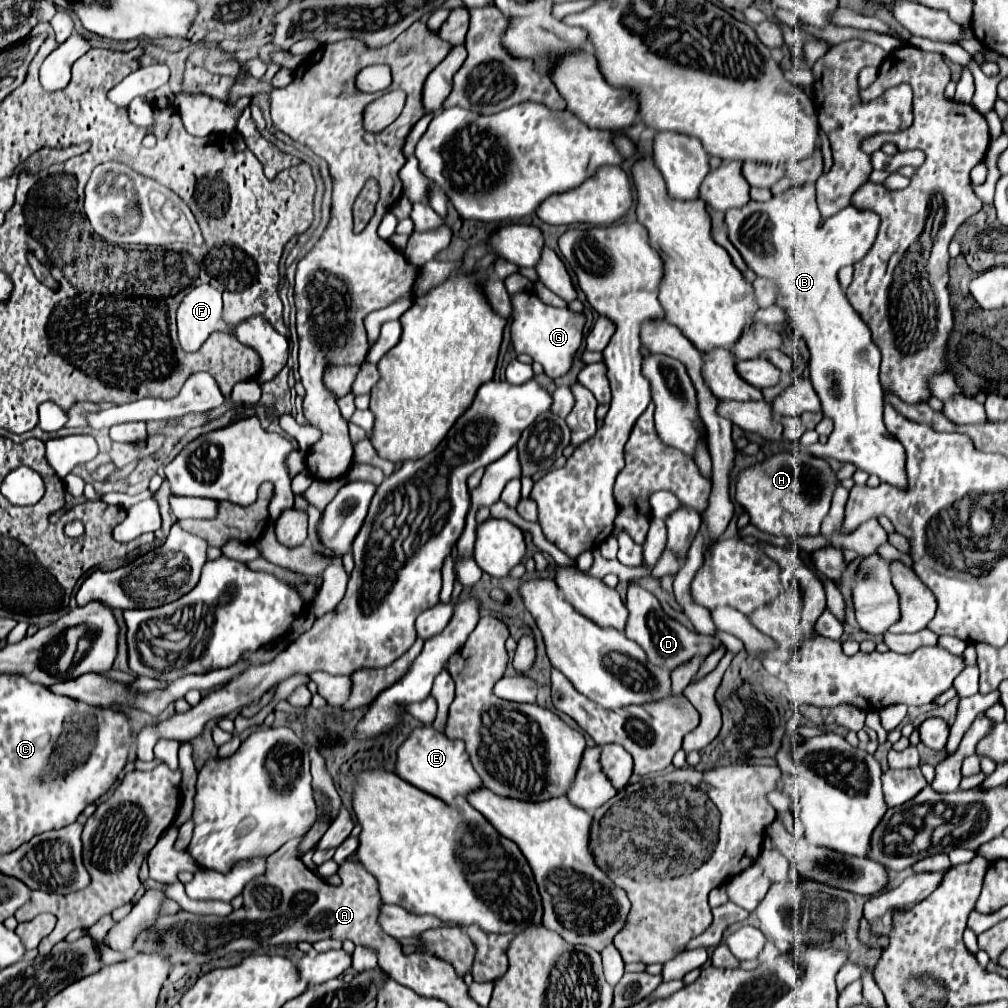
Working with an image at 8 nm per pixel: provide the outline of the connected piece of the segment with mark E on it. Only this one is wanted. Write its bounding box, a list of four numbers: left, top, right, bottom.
[395,726,483,802]

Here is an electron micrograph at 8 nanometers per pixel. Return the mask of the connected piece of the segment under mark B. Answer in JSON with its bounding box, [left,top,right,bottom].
[725,182,907,490]

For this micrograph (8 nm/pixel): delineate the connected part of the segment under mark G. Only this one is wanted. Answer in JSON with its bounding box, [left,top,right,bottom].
[511,292,585,378]

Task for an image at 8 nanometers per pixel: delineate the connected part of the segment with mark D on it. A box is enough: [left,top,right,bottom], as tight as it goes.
[625,584,721,672]

